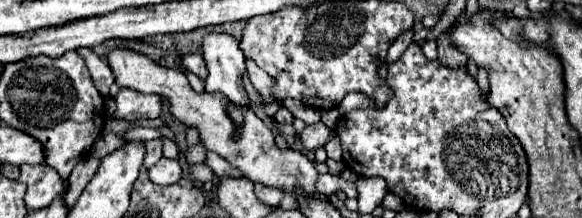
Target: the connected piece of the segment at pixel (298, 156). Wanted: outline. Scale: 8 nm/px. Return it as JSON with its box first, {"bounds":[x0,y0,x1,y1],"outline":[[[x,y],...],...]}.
{"bounds":[106,49,326,199],"outline":[[[126,49],[112,51],[106,61],[120,87],[128,87],[128,89],[134,89],[140,93],[158,93],[160,97],[168,99],[170,113],[190,127],[196,125],[206,149],[214,151],[220,157],[224,157],[226,161],[230,161],[250,181],[262,183],[262,185],[276,185],[282,193],[286,193],[290,197],[298,197],[298,193],[302,189],[308,197],[326,199],[326,195],[320,195],[314,189],[314,183],[318,179],[318,171],[316,171],[314,163],[308,157],[304,157],[300,151],[292,151],[292,149],[280,151],[274,145],[274,135],[270,133],[270,129],[252,113],[250,107],[244,109],[244,127],[238,129],[224,109],[224,97],[220,97],[220,93],[218,95],[216,93],[196,93],[180,71],[160,67],[154,61],[150,61],[148,57],[134,53],[134,51],[126,51]]]}

